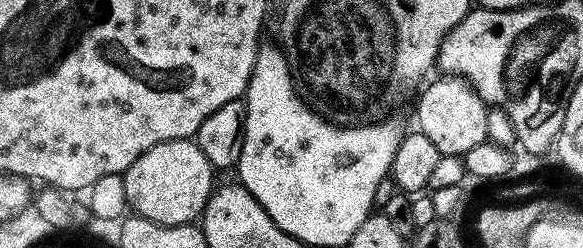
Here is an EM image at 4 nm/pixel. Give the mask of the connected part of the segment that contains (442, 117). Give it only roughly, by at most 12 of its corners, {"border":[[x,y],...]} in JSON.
{"border":[[466,77],[422,87],[418,133],[440,155],[487,141],[489,107]]}

